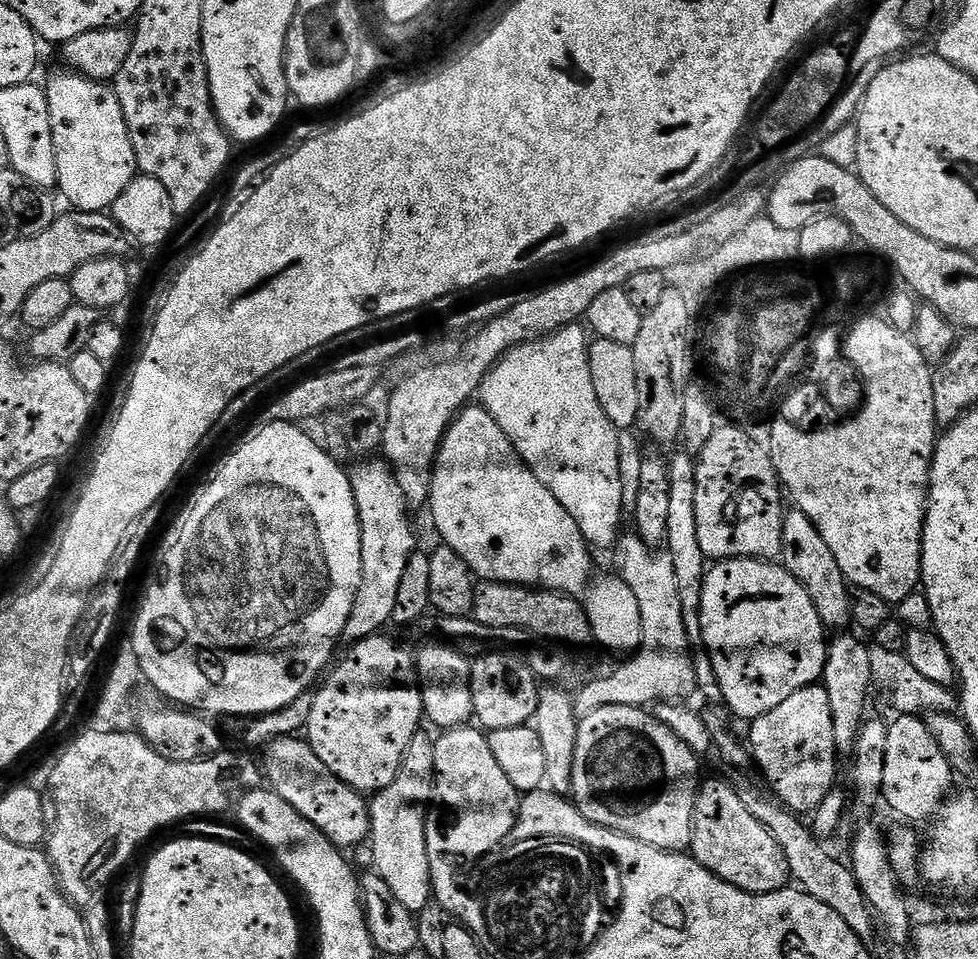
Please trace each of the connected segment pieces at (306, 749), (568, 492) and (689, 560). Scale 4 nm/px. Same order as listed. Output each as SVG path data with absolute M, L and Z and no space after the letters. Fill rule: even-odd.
M300 738L276 739L267 745L262 768L268 771L272 791L298 810L298 814L309 820L328 836L341 850L356 848L367 841L371 833L369 801L355 788L341 782L314 754L312 745Z
M562 328L553 336L507 353L482 385L482 407L498 422L538 482L578 522L578 530L589 545L593 549L608 548L620 532L624 507L620 436L606 418L598 394L594 394L588 357L590 336L581 328Z
M687 451L669 459L670 466L670 507L668 515L668 530L666 538L666 555L674 565L675 582L678 585L679 597L682 601L683 621L686 622L686 632L689 643L701 645L701 600L706 575L706 557L702 554L698 543L697 518L694 517L694 499L697 494L697 472L695 459Z

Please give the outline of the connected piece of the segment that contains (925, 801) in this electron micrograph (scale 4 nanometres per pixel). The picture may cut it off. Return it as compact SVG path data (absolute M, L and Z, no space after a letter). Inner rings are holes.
M900 716L895 720L888 727L882 798L902 819L912 824L928 824L942 813L953 791L954 773L923 719Z

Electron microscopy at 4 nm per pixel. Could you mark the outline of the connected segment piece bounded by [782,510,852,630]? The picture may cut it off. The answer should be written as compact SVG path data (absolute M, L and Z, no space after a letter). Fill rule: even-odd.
M798 510L789 511L784 517L782 542L784 543L783 567L787 568L791 576L798 578L801 586L808 591L825 629L847 629L844 627L852 624L850 588L834 554L830 554L830 546L826 546L822 534L818 534L818 530L810 522L810 518L806 518L806 514L802 514Z

